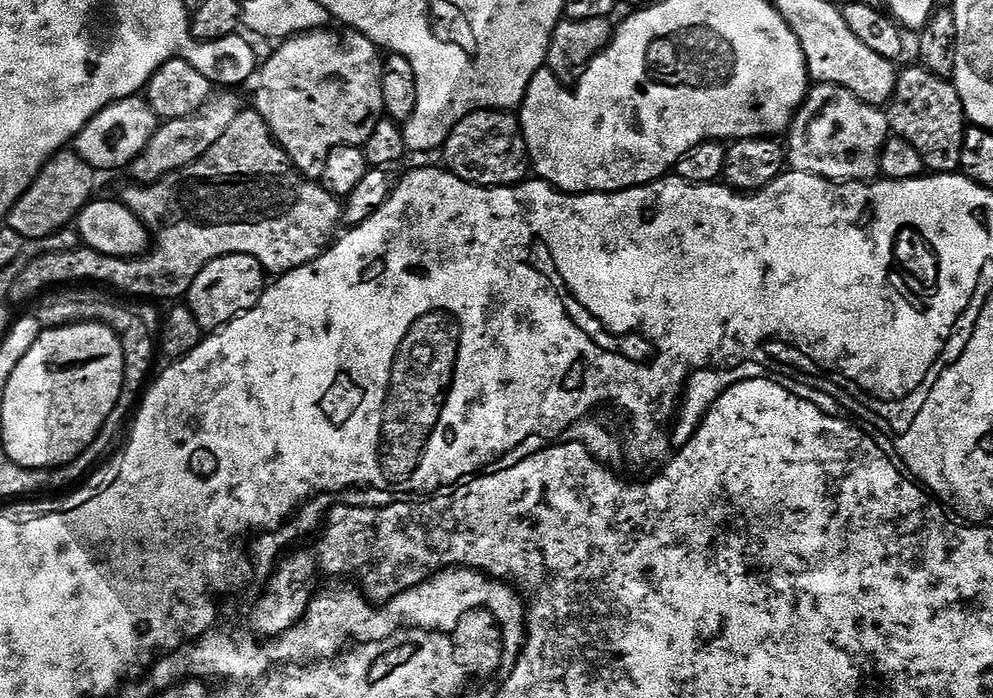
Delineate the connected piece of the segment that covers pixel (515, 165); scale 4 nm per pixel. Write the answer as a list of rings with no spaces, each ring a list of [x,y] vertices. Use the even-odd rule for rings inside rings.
[[[508,110],[472,112],[450,130],[442,149],[443,167],[462,182],[483,188],[510,188],[530,176],[528,147],[519,119]]]

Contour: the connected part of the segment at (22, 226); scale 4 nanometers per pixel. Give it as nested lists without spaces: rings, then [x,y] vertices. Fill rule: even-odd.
[[[75,150],[57,152],[45,164],[30,190],[26,190],[26,194],[22,194],[22,198],[18,198],[16,205],[8,212],[7,227],[18,230],[25,241],[46,238],[69,227],[97,195],[96,176],[97,169],[91,168]]]

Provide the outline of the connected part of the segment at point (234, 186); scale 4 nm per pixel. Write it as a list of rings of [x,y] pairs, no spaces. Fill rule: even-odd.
[[[242,110],[238,114],[238,118],[234,118],[234,122],[230,122],[230,130],[226,130],[226,134],[222,134],[222,138],[218,138],[218,142],[214,142],[214,146],[210,146],[210,150],[206,150],[206,154],[202,158],[198,158],[198,162],[194,162],[190,166],[186,166],[182,170],[178,170],[174,174],[170,174],[166,178],[162,178],[158,182],[154,182],[153,184],[146,184],[146,185],[139,185],[135,182],[129,183],[129,188],[125,190],[124,196],[122,196],[122,203],[132,211],[133,215],[137,216],[141,223],[145,225],[145,227],[148,229],[148,231],[151,233],[151,243],[154,245],[154,247],[149,251],[147,254],[143,256],[137,256],[135,259],[120,259],[118,257],[112,257],[107,256],[106,254],[100,254],[96,253],[94,249],[87,248],[85,246],[81,246],[79,248],[75,248],[74,250],[70,250],[69,252],[59,252],[58,254],[46,254],[42,258],[34,258],[34,262],[30,262],[26,266],[26,270],[22,270],[22,274],[18,274],[18,278],[14,278],[14,286],[12,287],[12,294],[10,297],[11,303],[16,304],[24,304],[27,302],[27,300],[32,300],[35,298],[36,295],[39,294],[39,292],[47,293],[49,290],[47,288],[52,288],[55,286],[55,284],[66,284],[64,286],[84,286],[84,285],[92,285],[92,286],[98,286],[94,284],[105,284],[108,288],[113,288],[116,292],[125,292],[128,296],[137,296],[135,299],[140,302],[161,302],[160,300],[172,300],[168,302],[176,302],[179,300],[176,300],[179,298],[187,297],[188,291],[190,290],[190,286],[194,282],[194,278],[198,278],[198,274],[200,271],[206,267],[207,264],[210,262],[214,262],[218,258],[222,258],[223,256],[252,256],[256,261],[264,267],[265,273],[272,274],[272,272],[276,272],[275,274],[283,274],[285,272],[291,272],[294,268],[301,268],[302,266],[306,266],[309,264],[311,260],[317,260],[320,257],[320,253],[325,251],[333,243],[334,237],[337,235],[336,227],[341,227],[342,224],[342,204],[337,197],[332,196],[326,189],[324,189],[323,183],[317,182],[315,180],[308,180],[305,178],[305,176],[302,175],[302,173],[299,172],[295,168],[295,166],[292,165],[290,162],[290,158],[287,156],[283,150],[280,149],[280,145],[276,143],[275,138],[272,136],[271,130],[268,129],[268,123],[265,122],[265,120],[262,119],[261,116],[258,115],[258,113],[255,112],[255,110]]]

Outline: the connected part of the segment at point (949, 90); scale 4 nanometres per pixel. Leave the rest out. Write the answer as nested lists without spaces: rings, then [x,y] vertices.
[[[923,66],[908,68],[896,78],[896,89],[886,105],[889,129],[904,136],[918,154],[922,154],[925,169],[932,174],[952,174],[959,169],[962,142],[966,131],[966,117],[962,98],[955,83],[943,76],[935,76]]]

